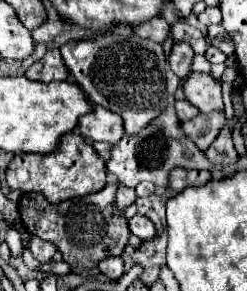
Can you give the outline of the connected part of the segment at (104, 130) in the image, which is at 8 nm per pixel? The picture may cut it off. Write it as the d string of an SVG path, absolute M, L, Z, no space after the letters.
M94 106L90 114L84 114L78 120L78 132L88 140L100 140L114 146L124 136L124 126L118 114L102 106Z

